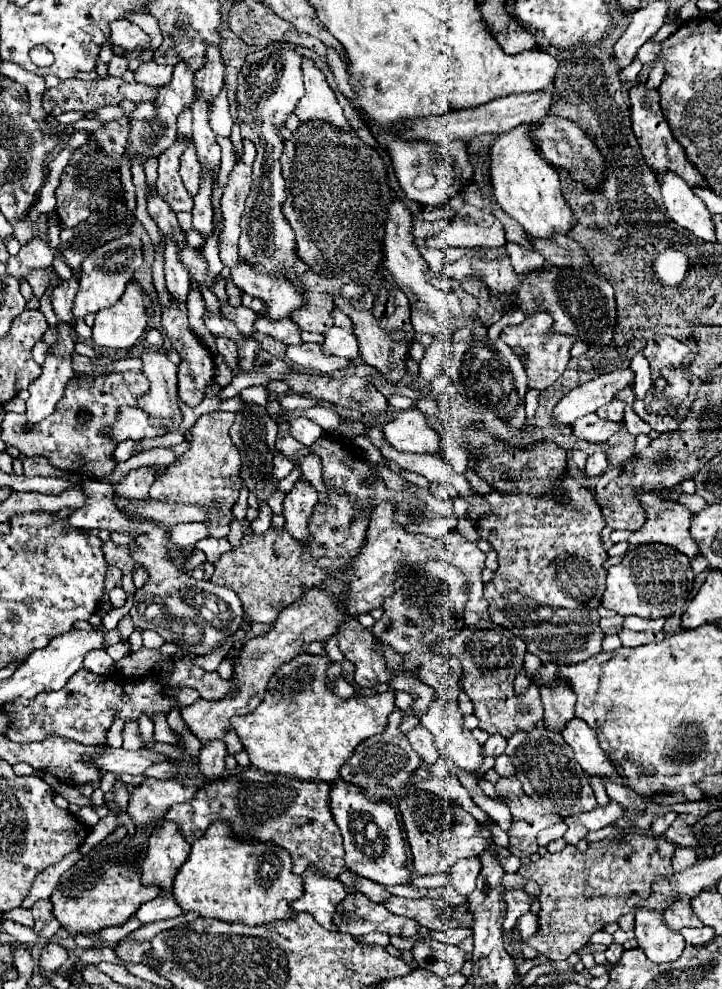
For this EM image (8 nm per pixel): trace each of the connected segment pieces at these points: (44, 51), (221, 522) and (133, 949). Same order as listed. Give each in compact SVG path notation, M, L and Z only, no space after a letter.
M38 45L30 51L32 62L38 67L47 67L54 62L52 53L43 45Z
M210 412L202 414L190 428L190 446L180 454L164 474L152 484L150 498L162 502L184 502L213 507L208 511L209 536L228 536L230 522L234 517L233 507L240 492L240 452L228 436L228 430L234 422L234 412Z
M120 942L118 946L116 946L116 954L122 958L122 960L126 960L126 962L144 962L144 960L148 960L146 958L146 952L150 950L150 944L148 942L144 942L144 944L138 944L138 942Z

